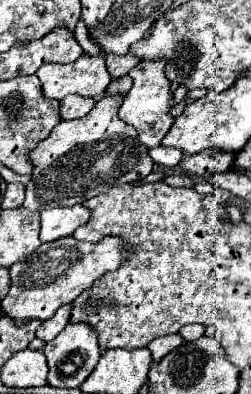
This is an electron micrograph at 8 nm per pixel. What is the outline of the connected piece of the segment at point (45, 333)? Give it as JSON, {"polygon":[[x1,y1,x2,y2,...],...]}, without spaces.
{"polygon":[[69,304,61,306,61,308,55,312,55,316,53,316,51,320,43,322,43,324,37,328,35,336,37,336,39,340,43,340,43,342,53,340,53,338,55,338,55,336,65,328,65,326,67,326,69,316,71,316,71,306,69,306]]}

